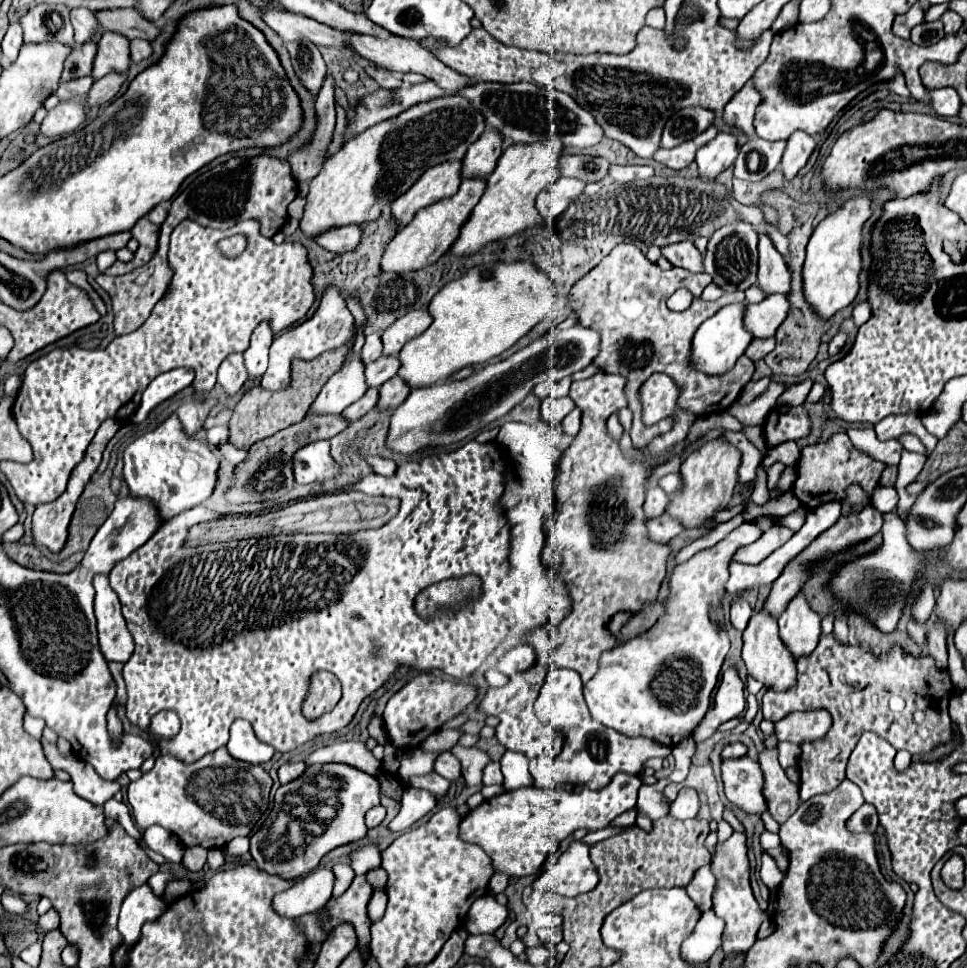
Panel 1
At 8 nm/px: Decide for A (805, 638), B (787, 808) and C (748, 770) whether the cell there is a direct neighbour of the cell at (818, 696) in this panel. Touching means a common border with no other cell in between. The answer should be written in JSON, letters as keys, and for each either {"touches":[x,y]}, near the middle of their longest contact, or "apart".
{"A":{"touches":[812,651]},"B":{"touches":[798,793]},"C":"apart"}

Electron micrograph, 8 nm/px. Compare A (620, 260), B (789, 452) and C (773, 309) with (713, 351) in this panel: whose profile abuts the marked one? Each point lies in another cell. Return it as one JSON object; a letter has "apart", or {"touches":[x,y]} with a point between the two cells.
{"A":{"touches":[692,339]},"B":"apart","C":{"touches":[743,322]}}

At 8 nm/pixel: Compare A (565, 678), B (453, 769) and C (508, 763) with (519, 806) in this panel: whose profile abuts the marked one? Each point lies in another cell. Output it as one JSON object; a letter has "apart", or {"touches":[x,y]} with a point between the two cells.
{"A":{"touches":[610,781]},"B":"apart","C":{"touches":[518,788]}}

